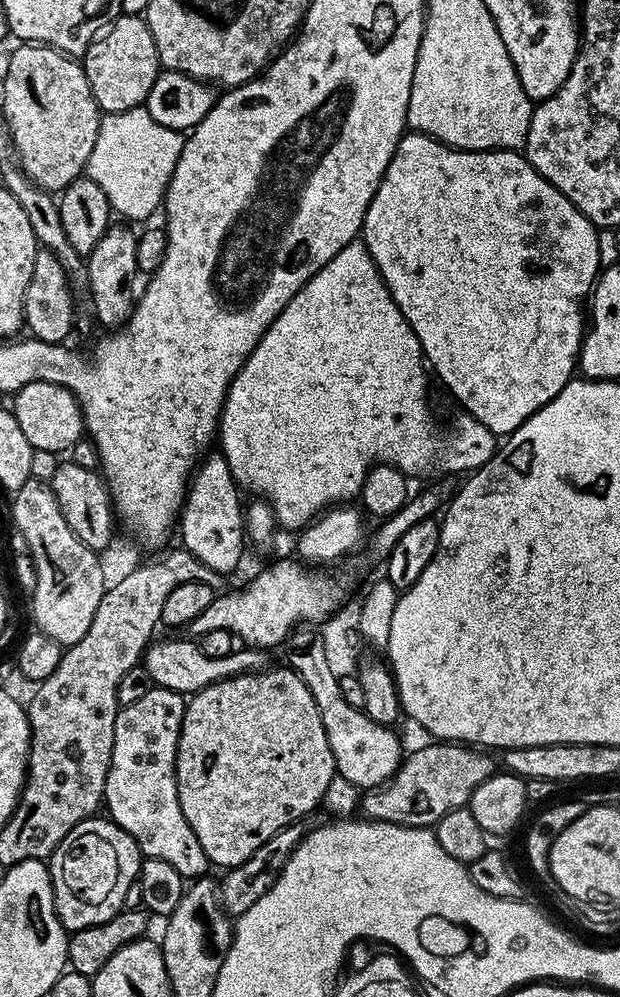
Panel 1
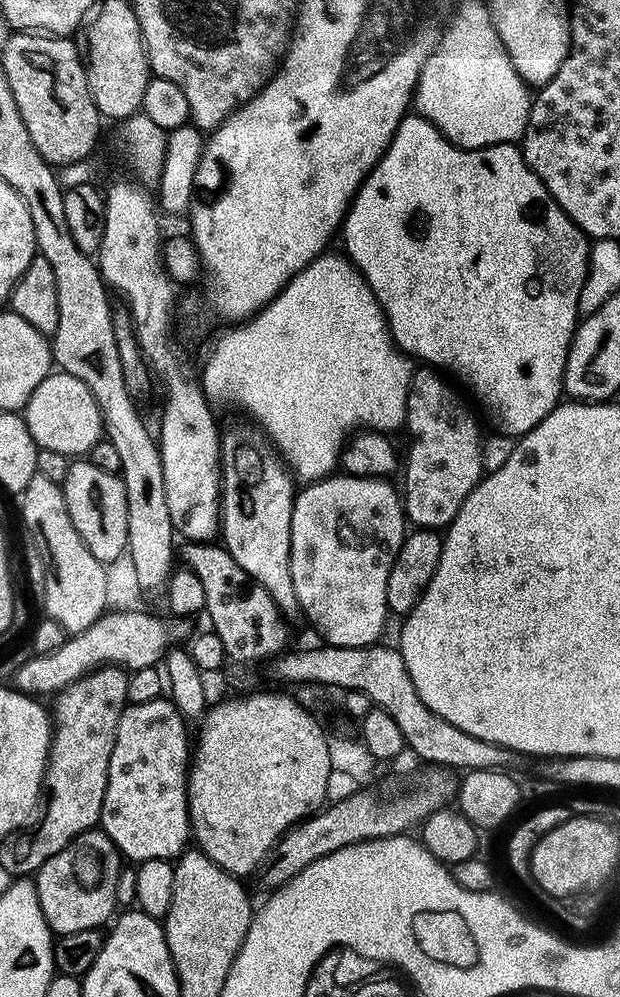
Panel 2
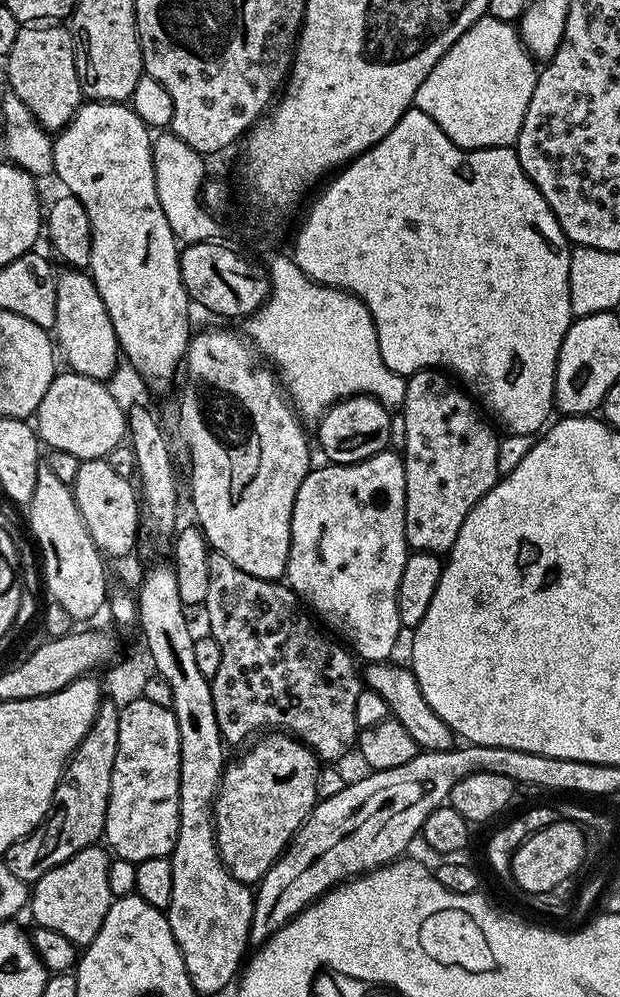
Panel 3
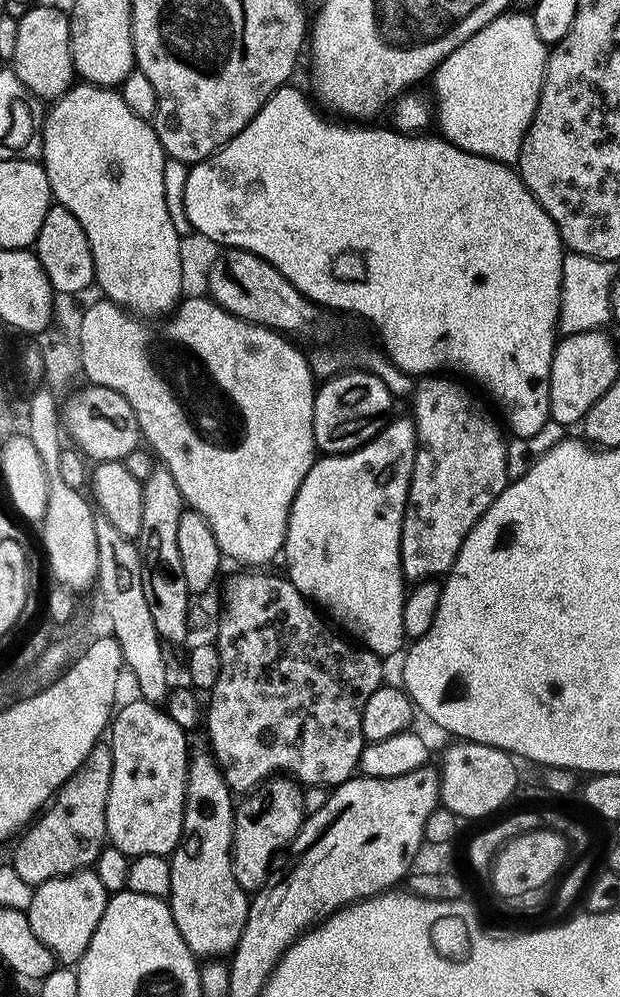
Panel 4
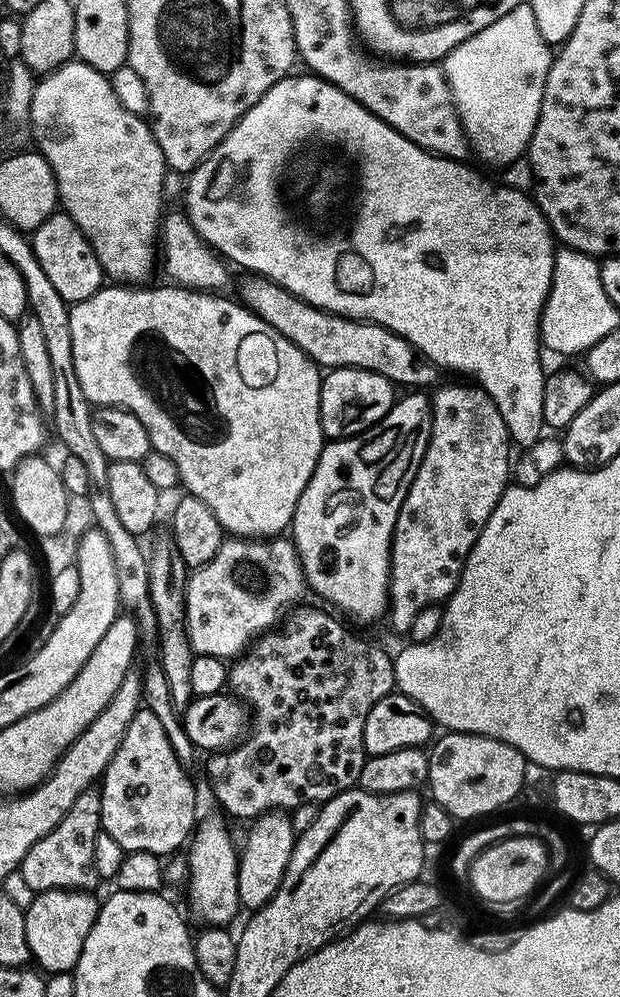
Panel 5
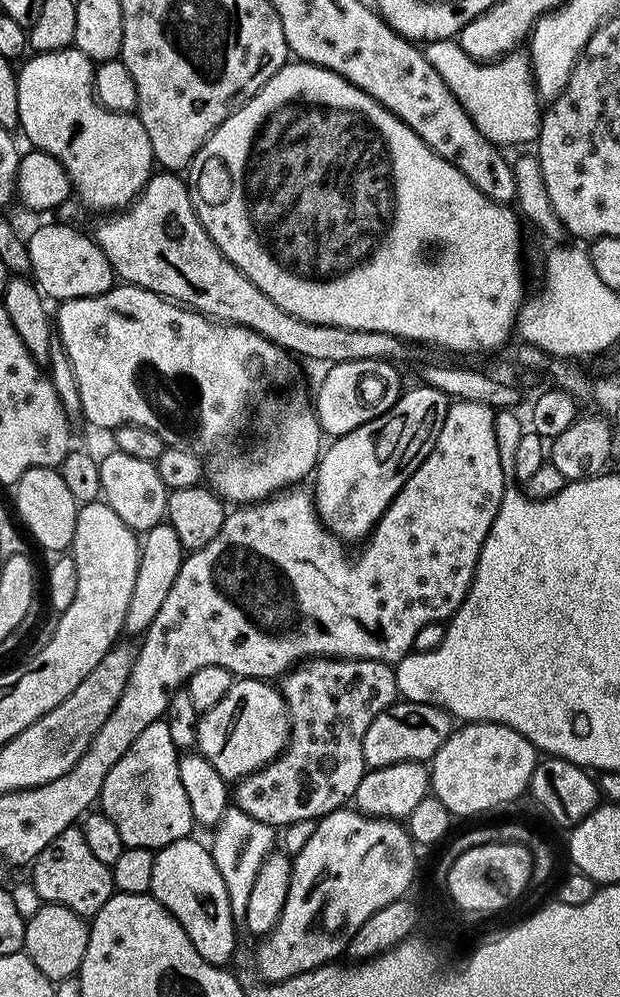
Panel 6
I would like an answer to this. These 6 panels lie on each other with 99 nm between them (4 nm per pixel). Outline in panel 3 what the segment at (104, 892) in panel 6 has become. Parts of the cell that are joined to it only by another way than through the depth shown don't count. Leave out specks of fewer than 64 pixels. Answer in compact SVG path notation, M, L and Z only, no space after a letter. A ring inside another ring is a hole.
M111 702L101 703L91 730L72 753L68 767L60 777L60 785L54 790L52 810L43 825L35 828L23 840L12 844L2 857L4 865L29 886L42 878L42 874L54 870L54 866L62 866L62 862L78 854L78 850L93 847L103 837L106 810L110 802L110 782L114 774L114 758L118 754L119 717L119 707Z

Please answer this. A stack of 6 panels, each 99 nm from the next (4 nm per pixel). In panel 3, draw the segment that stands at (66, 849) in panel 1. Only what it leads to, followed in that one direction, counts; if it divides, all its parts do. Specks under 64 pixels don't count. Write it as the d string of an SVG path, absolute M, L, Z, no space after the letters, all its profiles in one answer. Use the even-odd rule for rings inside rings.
M93 846L78 850L62 866L54 866L54 870L42 874L30 888L30 913L35 923L63 934L78 946L86 946L102 930L102 922L114 899L110 890L111 864L109 849Z

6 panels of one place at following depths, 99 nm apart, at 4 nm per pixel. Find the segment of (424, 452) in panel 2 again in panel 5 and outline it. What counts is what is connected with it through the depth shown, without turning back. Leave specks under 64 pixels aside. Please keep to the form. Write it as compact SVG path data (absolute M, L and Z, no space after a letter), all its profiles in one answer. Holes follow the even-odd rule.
M448 384L445 388L437 387L431 393L432 410L438 414L438 418L432 421L432 437L428 449L402 502L402 510L398 510L398 522L392 535L392 579L388 585L389 609L386 616L394 623L401 624L404 630L411 629L414 618L423 608L443 605L454 594L466 558L482 526L486 526L494 506L498 506L498 502L505 496L505 488L510 484L510 441L506 422L502 422L502 414L487 392L479 386L471 387Z

